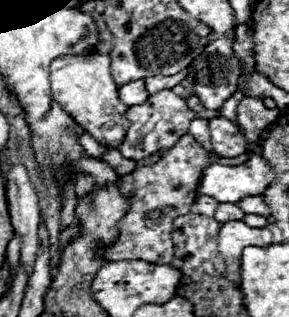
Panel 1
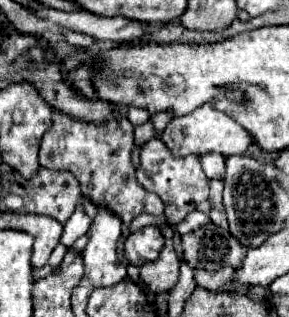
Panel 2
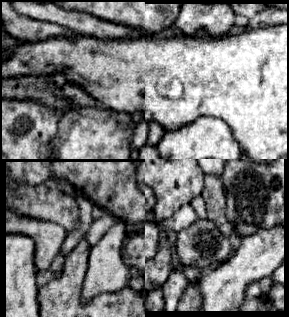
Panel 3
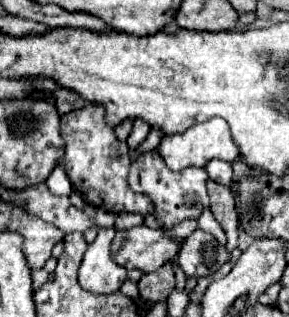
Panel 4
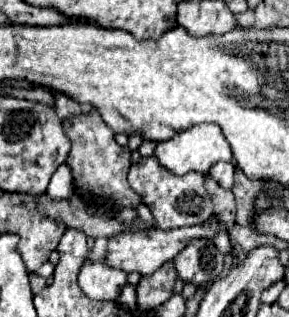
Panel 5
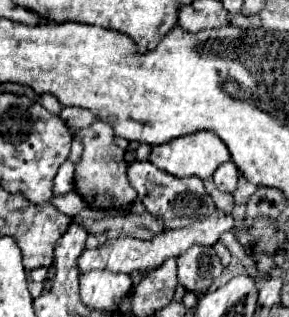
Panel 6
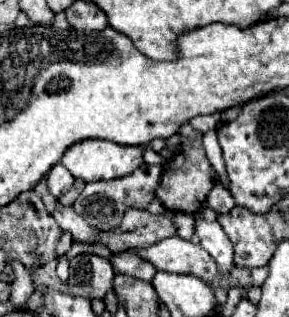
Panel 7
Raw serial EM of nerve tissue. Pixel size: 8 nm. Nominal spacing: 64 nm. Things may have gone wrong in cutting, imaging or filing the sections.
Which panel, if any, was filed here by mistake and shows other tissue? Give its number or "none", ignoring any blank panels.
none

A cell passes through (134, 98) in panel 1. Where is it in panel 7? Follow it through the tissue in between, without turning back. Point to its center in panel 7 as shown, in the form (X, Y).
(58, 180)

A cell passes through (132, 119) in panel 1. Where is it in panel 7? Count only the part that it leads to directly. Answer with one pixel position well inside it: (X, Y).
(101, 205)

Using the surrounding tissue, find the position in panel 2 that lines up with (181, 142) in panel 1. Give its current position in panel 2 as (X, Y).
(152, 198)

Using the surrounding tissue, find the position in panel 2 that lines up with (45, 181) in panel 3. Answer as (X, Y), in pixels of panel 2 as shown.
(40, 178)

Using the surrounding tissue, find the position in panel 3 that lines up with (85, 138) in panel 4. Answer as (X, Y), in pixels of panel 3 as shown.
(87, 140)

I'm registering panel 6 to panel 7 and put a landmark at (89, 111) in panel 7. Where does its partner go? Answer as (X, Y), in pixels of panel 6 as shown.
(199, 111)

